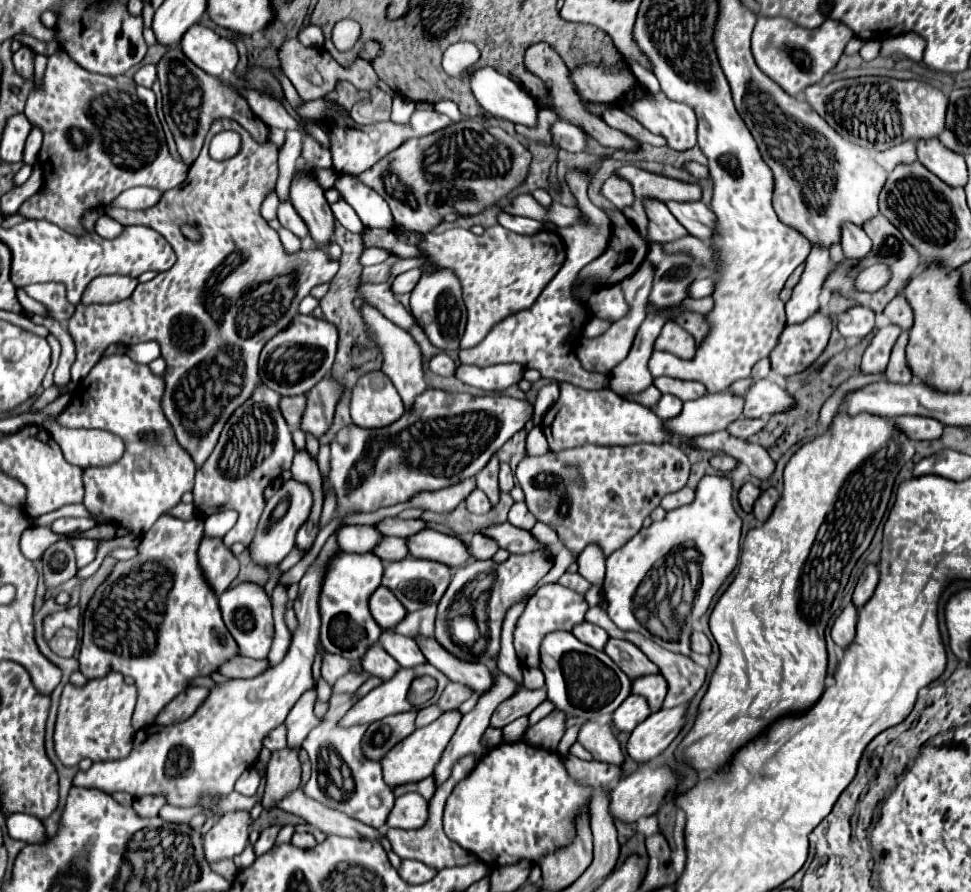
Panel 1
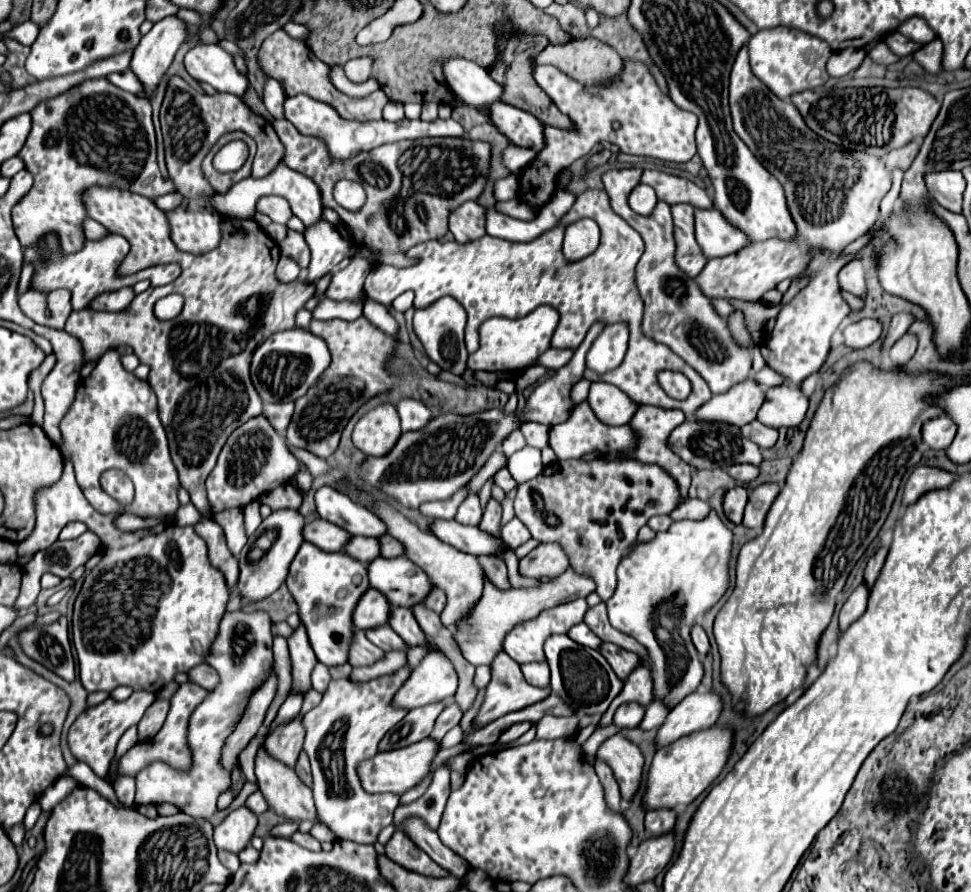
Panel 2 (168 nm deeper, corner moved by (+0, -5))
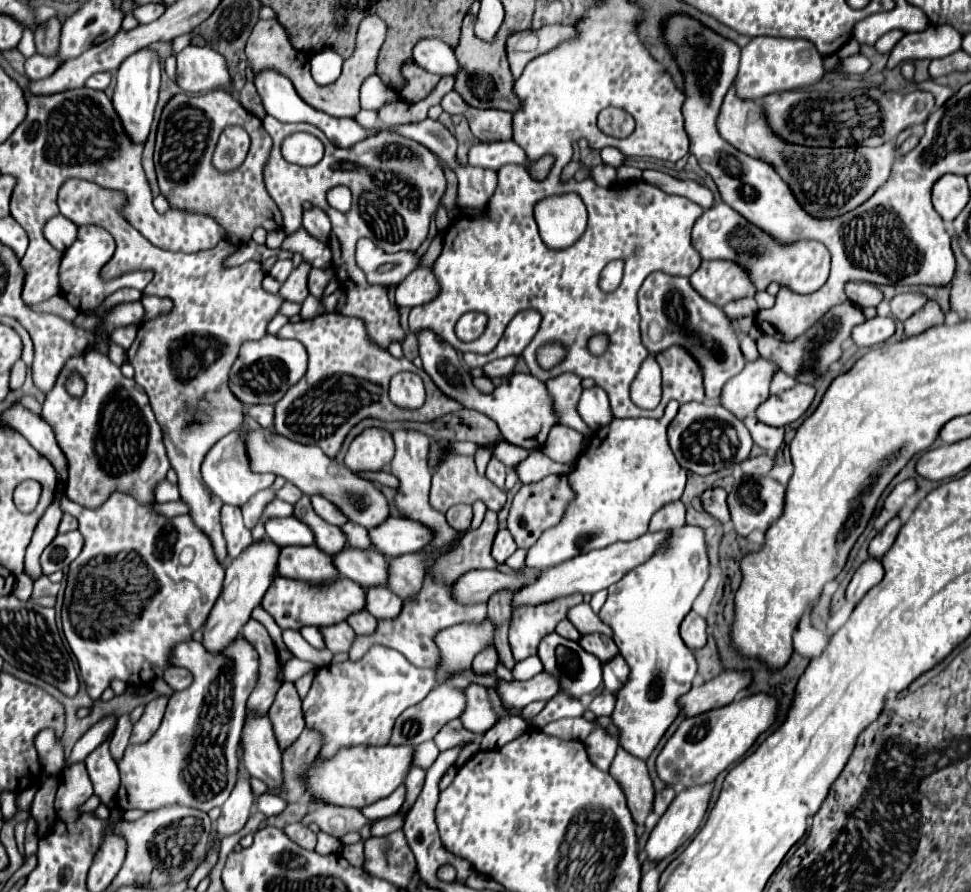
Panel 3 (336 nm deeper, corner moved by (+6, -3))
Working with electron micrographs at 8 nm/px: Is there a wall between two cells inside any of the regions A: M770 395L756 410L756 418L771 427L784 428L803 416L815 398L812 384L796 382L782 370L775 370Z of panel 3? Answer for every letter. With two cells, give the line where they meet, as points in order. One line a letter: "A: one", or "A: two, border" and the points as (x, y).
A: two, border (796, 382), (791, 388), (770, 395)

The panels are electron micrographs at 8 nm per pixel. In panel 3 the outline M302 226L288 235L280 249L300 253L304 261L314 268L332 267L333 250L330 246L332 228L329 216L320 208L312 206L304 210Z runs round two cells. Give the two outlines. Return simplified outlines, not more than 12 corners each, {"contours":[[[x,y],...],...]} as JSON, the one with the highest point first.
{"contours":[[[312,206],[304,210],[302,227],[330,244],[329,216]],[[304,227],[280,249],[300,253],[314,268],[332,267],[333,250]]]}

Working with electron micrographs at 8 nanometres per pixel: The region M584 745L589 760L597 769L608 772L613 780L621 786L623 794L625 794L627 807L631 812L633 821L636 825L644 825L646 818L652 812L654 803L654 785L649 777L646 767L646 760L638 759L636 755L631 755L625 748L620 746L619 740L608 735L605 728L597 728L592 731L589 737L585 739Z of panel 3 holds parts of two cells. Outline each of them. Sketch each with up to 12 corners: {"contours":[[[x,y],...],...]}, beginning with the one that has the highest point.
{"contours":[[[597,728],[585,739],[591,763],[608,772],[619,740]],[[619,746],[608,771],[645,824],[654,785],[645,762]]]}

